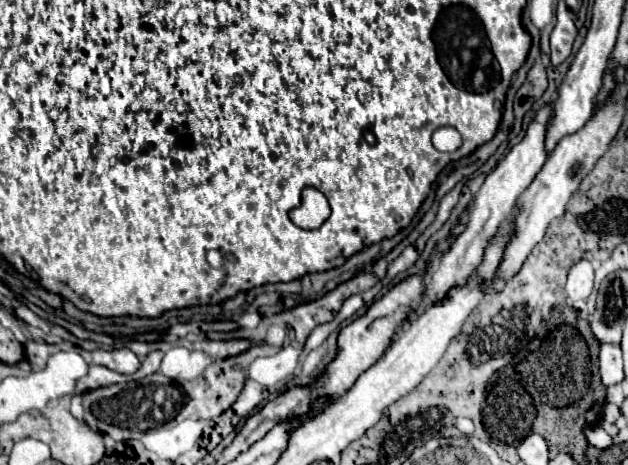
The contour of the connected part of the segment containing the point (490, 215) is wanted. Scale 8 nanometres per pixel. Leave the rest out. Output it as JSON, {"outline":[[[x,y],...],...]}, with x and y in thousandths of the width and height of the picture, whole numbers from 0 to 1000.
{"outline":[[[879,217],[869,222],[866,234],[873,239],[869,265],[860,265],[857,260],[857,247],[854,247],[841,265],[841,277],[838,277],[834,299],[812,320],[812,329],[790,355],[790,363],[774,381],[771,398],[758,415],[755,437],[742,454],[745,458],[745,484],[742,484],[739,501],[726,510],[726,518],[720,523],[717,540],[701,553],[701,561],[694,566],[694,578],[688,578],[688,587],[685,587],[685,604],[682,604],[682,617],[678,617],[678,652],[691,652],[720,613],[726,613],[726,609],[736,613],[745,600],[745,591],[764,566],[777,514],[793,497],[796,480],[806,475],[806,467],[812,462],[815,445],[822,441],[822,428],[841,406],[841,394],[847,394],[847,385],[854,381],[854,372],[869,351],[873,325],[866,325],[866,290],[873,286],[873,265],[879,265]]]}

